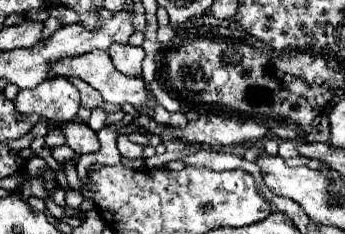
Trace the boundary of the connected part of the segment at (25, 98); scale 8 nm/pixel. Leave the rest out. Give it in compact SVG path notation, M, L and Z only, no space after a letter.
M52 77L34 89L20 89L16 101L16 111L22 115L40 115L58 123L72 121L80 107L78 89L64 77Z

